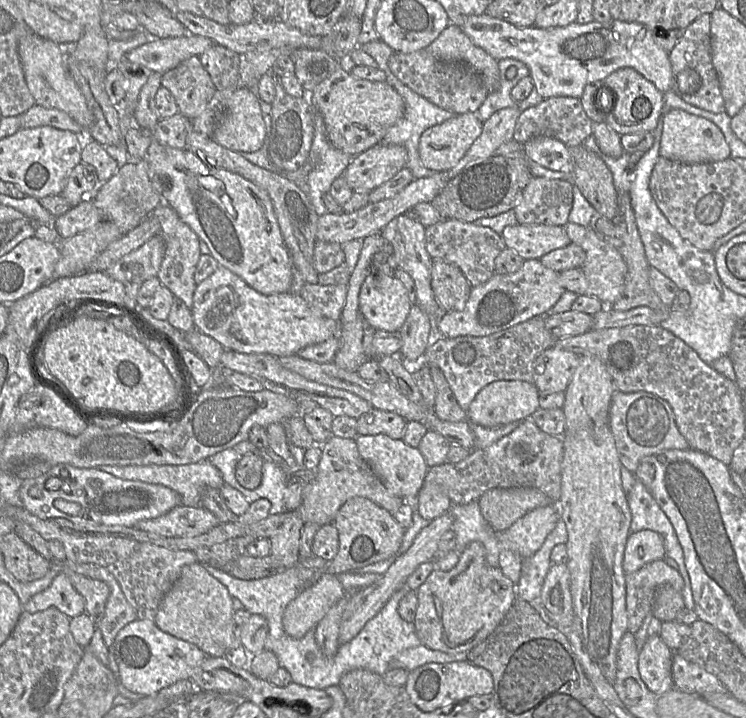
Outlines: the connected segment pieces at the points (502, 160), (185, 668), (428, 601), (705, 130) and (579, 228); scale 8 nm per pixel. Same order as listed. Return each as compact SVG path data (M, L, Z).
M493 155L469 162L431 201L442 220L457 219L472 223L480 218L494 217L511 210L523 189L533 178L527 159Z
M136 620L126 625L114 641L121 683L143 697L156 695L180 680L190 680L207 655L197 646L163 632L152 620Z
M480 542L470 543L451 570L433 570L416 595L418 605L413 623L421 644L464 657L494 631L516 599L515 584L499 568L487 563Z
M671 109L662 116L660 155L688 164L717 162L730 157L730 148L723 133L713 122L681 109Z
M567 223L564 229L571 244L581 247L585 252L585 261L580 267L588 283L586 295L596 297L606 305L612 305L622 295L627 272L626 263L620 252L604 241L591 226Z

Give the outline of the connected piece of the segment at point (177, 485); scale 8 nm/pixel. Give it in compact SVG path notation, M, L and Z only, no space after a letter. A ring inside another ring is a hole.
M208 459L185 465L102 465L97 468L123 480L142 481L166 486L180 496L181 506L185 507L200 506L202 489L205 487L220 489L224 483L220 471Z

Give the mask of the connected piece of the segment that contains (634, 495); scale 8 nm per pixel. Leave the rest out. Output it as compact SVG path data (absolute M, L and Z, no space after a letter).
M636 480L627 493L627 501L632 516L630 533L650 530L660 534L664 540L666 556L675 560L682 578L686 576L684 553L674 527L641 481Z

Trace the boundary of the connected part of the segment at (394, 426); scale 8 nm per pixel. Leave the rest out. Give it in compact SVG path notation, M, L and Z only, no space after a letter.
M373 408L357 418L358 435L385 434L392 439L402 440L407 421L400 415Z

